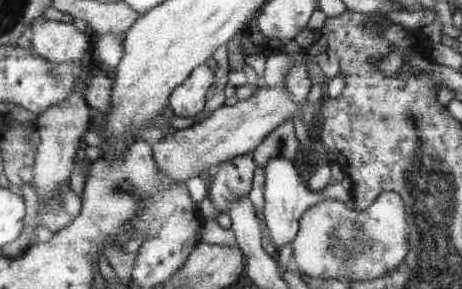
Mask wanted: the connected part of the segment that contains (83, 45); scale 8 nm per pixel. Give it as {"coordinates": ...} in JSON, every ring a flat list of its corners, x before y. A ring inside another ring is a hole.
{"coordinates":[[39,18,33,22,31,48,51,62,83,60,92,46,92,38,79,32,72,23]]}

